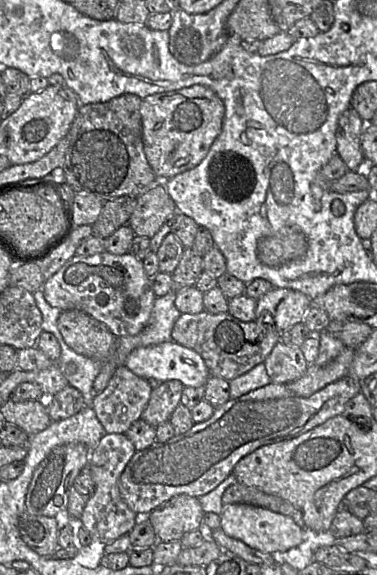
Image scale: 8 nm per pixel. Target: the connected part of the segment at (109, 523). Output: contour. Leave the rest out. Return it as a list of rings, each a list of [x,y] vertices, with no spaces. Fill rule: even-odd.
[[[107,433],[88,456],[87,466],[95,483],[95,492],[87,501],[80,520],[90,535],[104,544],[129,534],[136,524],[136,513],[127,506],[119,492],[119,478],[135,452],[133,443],[125,434]]]

